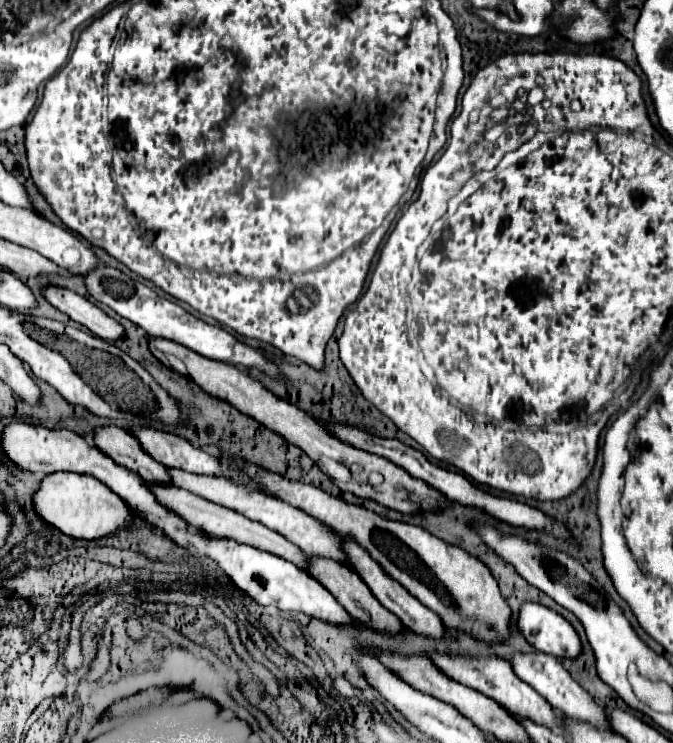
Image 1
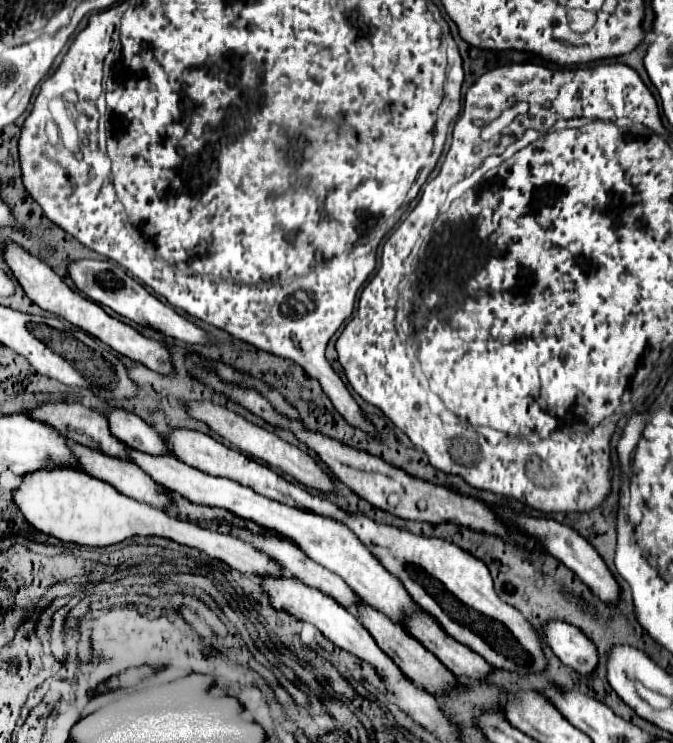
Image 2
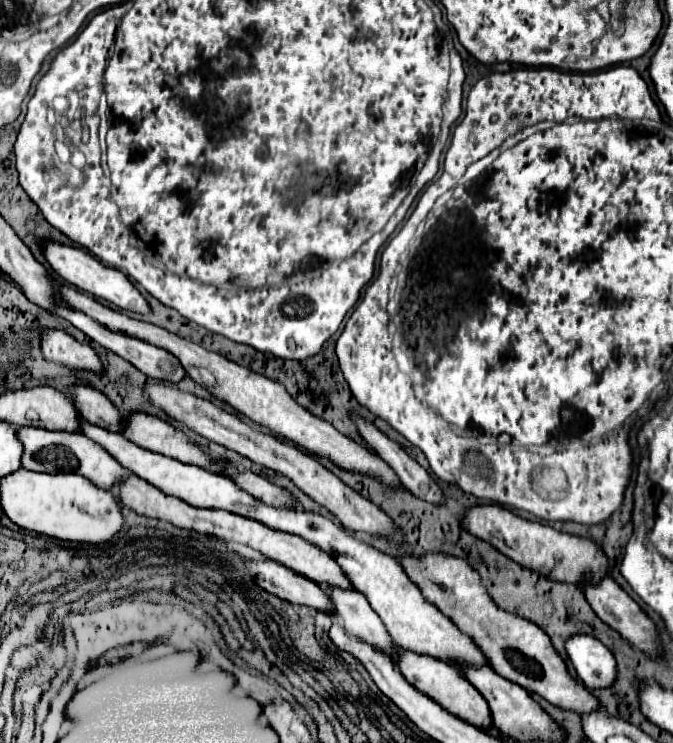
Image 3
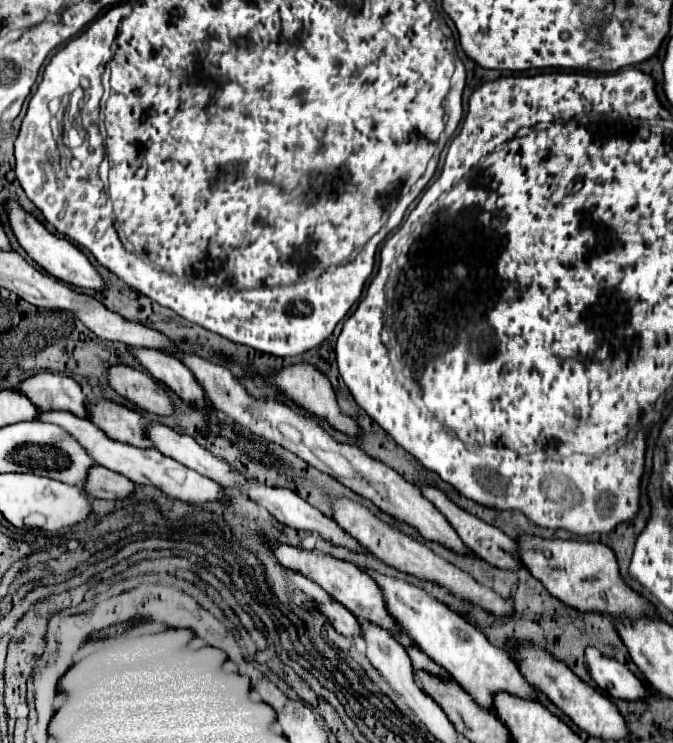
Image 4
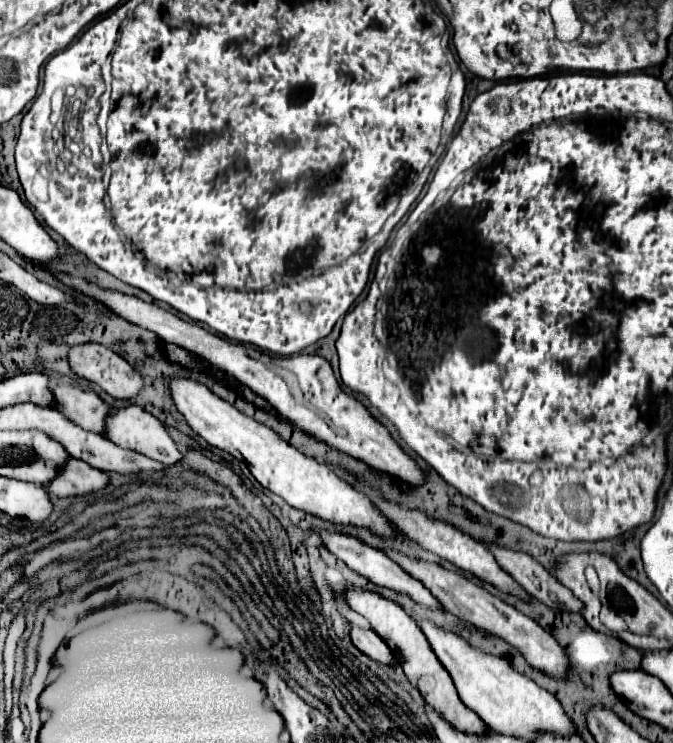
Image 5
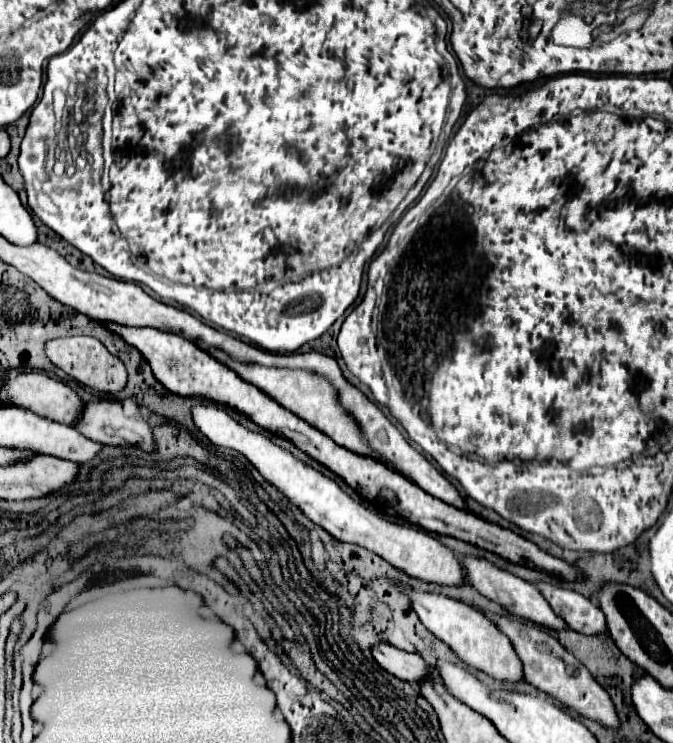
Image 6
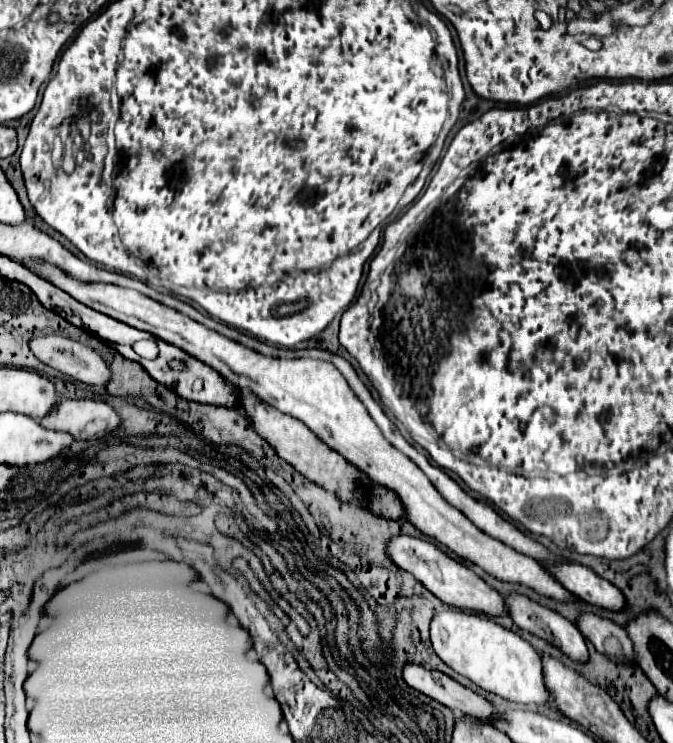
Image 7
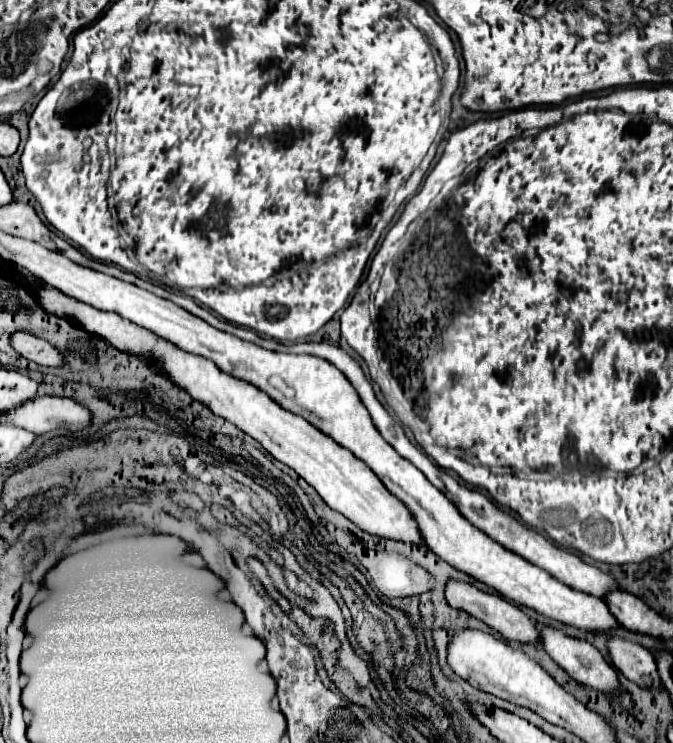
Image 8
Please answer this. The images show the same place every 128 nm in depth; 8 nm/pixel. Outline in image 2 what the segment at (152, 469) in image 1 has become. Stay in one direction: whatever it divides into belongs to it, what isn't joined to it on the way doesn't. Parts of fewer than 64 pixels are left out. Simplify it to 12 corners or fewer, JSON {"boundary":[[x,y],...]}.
{"boundary":[[44,404],[32,418],[72,442],[130,460],[108,418],[82,404]]}

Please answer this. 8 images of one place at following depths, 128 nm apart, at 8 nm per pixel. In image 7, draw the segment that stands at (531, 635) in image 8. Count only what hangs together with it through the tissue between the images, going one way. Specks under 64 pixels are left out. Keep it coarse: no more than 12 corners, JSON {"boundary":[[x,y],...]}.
{"boundary":[[392,536],[388,558],[442,602],[504,614],[502,596],[434,540]]}

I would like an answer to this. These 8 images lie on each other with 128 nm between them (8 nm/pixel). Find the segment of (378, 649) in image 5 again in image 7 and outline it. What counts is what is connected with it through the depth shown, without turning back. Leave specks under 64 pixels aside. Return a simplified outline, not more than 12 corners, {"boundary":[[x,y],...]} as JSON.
{"boundary":[[408,662],[402,678],[414,690],[462,712],[492,720],[494,706],[454,678]]}

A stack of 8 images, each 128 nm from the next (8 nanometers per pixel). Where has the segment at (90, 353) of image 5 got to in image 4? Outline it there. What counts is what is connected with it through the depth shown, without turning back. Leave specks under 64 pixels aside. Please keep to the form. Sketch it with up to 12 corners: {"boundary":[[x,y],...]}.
{"boundary":[[112,366],[120,396],[158,416],[176,414],[164,386],[146,372]]}

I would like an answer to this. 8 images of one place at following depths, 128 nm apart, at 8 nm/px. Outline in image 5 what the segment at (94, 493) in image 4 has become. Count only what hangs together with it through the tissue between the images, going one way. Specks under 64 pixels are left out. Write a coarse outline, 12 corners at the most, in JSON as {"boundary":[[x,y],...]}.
{"boundary":[[72,458],[50,484],[56,496],[82,496],[110,484],[108,474]]}

